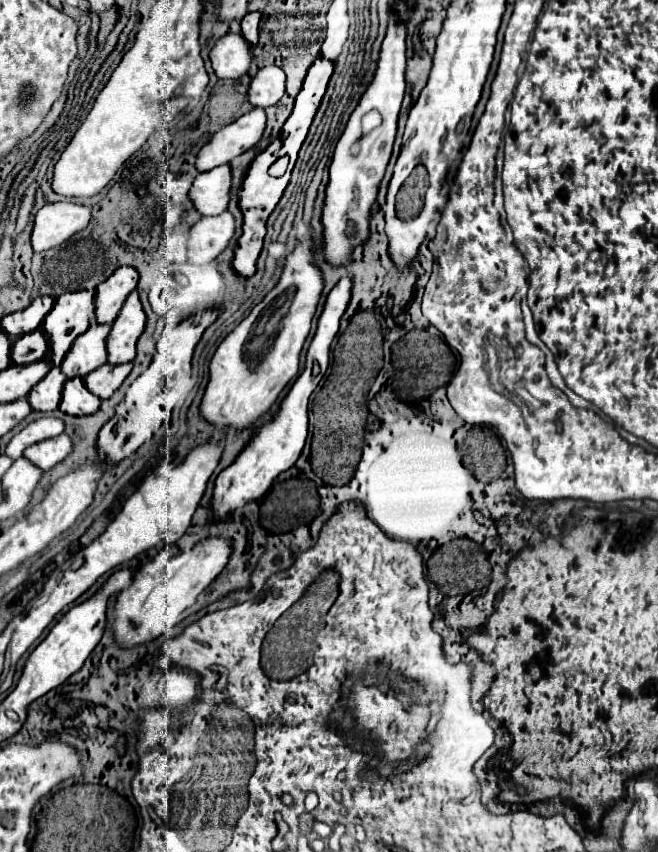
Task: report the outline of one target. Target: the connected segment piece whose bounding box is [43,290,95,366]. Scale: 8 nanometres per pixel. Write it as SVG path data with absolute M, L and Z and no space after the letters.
M79 290L57 298L53 310L43 320L43 330L51 338L51 362L61 364L71 344L89 330L95 312L95 292Z

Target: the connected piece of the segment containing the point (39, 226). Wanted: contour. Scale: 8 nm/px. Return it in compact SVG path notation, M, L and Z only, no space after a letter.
M57 202L45 204L37 216L33 226L31 244L35 252L51 250L73 234L85 230L91 222L91 206L81 206L73 202Z

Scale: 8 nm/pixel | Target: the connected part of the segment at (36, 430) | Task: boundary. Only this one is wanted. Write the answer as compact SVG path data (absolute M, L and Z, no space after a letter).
M39 418L31 424L27 424L19 434L13 436L13 440L7 444L7 450L5 454L9 458L19 458L23 456L23 452L41 442L41 440L47 440L47 438L53 438L53 436L59 436L61 432L65 430L65 422L59 420L59 418Z

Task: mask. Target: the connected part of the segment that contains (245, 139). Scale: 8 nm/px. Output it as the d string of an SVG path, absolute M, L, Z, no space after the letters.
M253 108L251 112L243 114L229 126L221 128L199 152L197 156L197 168L201 172L207 172L211 168L217 168L221 164L231 162L235 156L247 152L253 148L265 130L265 112L263 108Z

